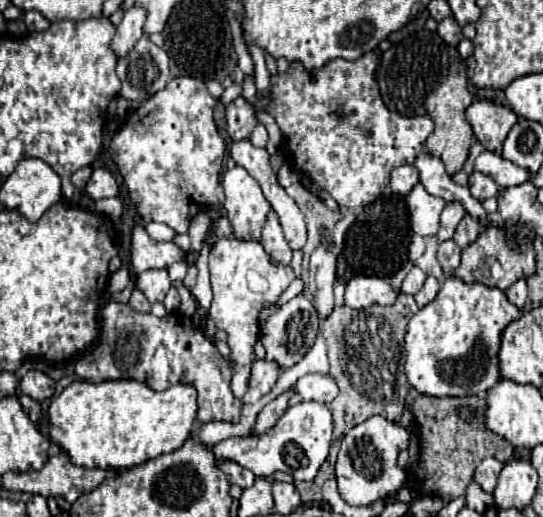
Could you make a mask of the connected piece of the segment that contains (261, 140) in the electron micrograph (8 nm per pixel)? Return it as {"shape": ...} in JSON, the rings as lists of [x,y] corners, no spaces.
{"shape":[[[256,125],[254,131],[252,131],[250,141],[252,141],[254,147],[266,147],[266,143],[268,143],[268,131],[266,131],[266,127],[264,125]]]}

